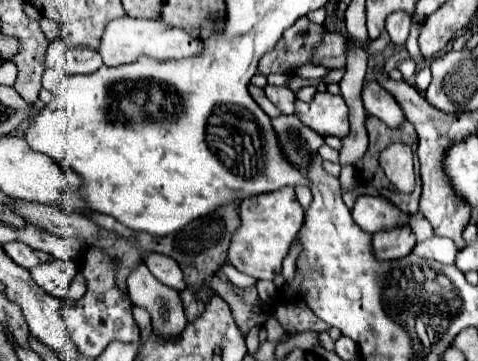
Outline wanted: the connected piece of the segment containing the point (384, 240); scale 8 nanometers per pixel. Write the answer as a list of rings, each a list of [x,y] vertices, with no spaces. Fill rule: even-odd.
[[[409,226],[395,228],[395,230],[383,230],[373,234],[373,254],[377,260],[397,260],[411,252],[415,246],[415,236]]]

